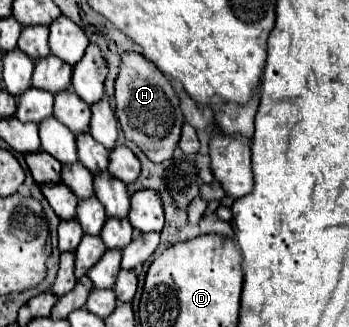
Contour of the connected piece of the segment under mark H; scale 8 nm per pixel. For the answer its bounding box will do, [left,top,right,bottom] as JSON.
[115,51,183,163]

